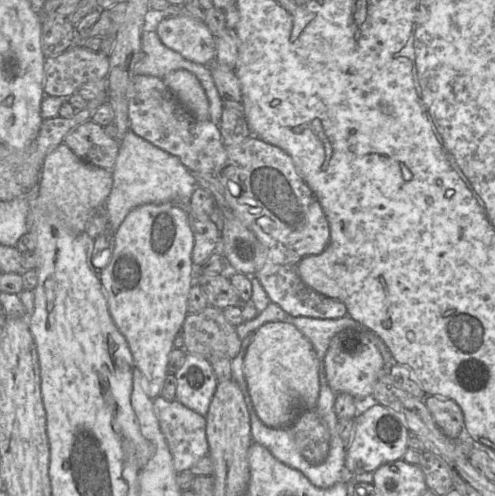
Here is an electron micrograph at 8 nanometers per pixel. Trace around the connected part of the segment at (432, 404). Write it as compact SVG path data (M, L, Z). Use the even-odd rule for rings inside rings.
M427 395L424 401L436 424L446 437L456 440L465 432L463 411L454 400Z

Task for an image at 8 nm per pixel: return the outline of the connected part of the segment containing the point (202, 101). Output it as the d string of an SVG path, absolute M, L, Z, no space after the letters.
M176 70L163 78L180 104L197 120L209 120L209 101L198 78L187 70Z

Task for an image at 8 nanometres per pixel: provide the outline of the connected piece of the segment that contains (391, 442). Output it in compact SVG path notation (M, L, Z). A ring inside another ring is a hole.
M371 401L356 416L353 441L346 451L345 465L355 476L363 472L375 472L380 466L400 460L408 449L409 429L402 414Z

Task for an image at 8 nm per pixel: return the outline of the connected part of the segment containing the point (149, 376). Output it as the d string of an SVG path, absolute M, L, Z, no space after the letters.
M173 203L144 204L131 210L114 234L111 260L100 275L107 296L108 309L117 329L125 338L133 360L140 370L149 398L161 395L168 372L168 358L174 339L182 331L188 314L187 301L198 271L192 262L194 236L186 209Z

